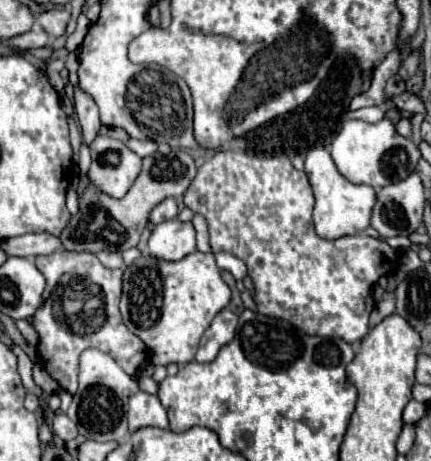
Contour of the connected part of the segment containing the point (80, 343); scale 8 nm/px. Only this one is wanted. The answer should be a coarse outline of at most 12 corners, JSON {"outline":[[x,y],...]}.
{"outline":[[95,253],[37,257],[41,365],[75,395],[79,355],[137,377],[149,349],[119,313],[123,269]]}

